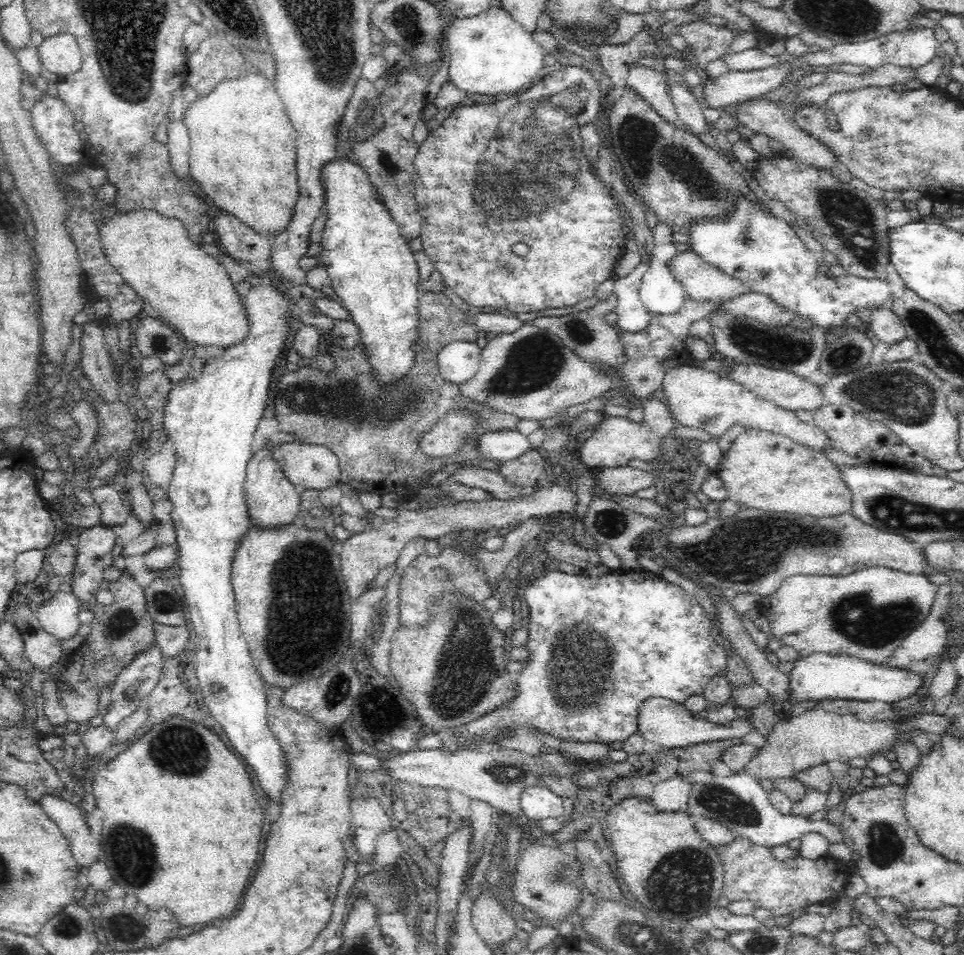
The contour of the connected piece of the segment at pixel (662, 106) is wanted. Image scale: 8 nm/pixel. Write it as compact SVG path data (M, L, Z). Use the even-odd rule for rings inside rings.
M644 65L630 69L627 87L636 90L657 115L670 124L679 126L678 113L670 96L670 84L663 73Z

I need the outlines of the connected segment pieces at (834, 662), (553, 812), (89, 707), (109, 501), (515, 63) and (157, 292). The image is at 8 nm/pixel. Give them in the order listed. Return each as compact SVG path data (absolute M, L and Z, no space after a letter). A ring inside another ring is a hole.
M811 653L807 657L799 657L788 677L789 701L822 701L826 699L843 699L848 701L894 703L914 696L922 686L919 674L909 669L896 668L885 663L868 662L853 656L830 656L826 653Z
M542 784L526 787L518 803L529 820L541 822L546 818L562 818L562 799Z
M126 571L122 572L115 582L110 583L109 591L114 595L114 602L109 606L96 604L93 612L98 616L94 615L92 632L69 656L68 672L65 672L64 678L60 678L60 684L68 686L68 690L62 692L67 718L80 724L98 714L98 692L102 692L102 688L108 684L112 686L124 666L155 640L153 629L156 623L145 606L145 590L135 582L134 577Z
M112 481L92 484L90 489L95 504L100 507L100 522L106 526L124 524L130 516L129 507L120 499L121 492Z
M501 6L487 8L478 16L454 19L447 25L444 40L445 52L450 56L450 83L465 93L488 96L518 93L534 84L547 69L544 64L545 51L533 39L533 33L518 24Z
M133 209L121 213L100 226L100 242L104 246L105 257L119 272L119 275L148 302L158 318L170 322L185 344L201 344L228 348L238 344L250 332L247 314L239 299L237 287L230 275L212 255L203 251L190 240L183 225L174 218L160 216L150 209Z

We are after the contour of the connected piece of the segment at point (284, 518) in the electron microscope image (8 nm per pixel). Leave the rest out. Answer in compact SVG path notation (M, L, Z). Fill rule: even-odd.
M262 448L256 456L249 459L246 474L245 499L250 523L262 528L278 528L292 524L297 517L300 517L299 489L286 479L281 465L278 465L273 458L272 449Z

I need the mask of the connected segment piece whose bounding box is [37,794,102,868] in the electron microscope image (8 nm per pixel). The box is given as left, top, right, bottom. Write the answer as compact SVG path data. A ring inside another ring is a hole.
M45 794L37 802L46 816L62 831L79 866L92 866L102 849L100 842L92 837L86 818L82 817L82 809L51 794Z

